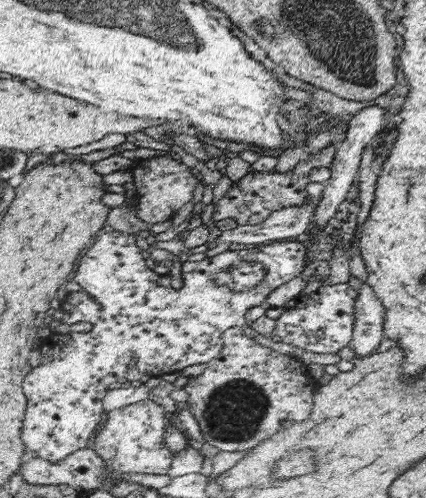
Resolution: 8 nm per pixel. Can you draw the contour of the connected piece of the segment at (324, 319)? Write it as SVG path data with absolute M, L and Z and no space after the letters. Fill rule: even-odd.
M348 283L324 285L304 296L296 296L284 304L284 312L275 320L272 334L280 336L280 342L308 352L337 353L351 341L356 297L357 290L350 287Z

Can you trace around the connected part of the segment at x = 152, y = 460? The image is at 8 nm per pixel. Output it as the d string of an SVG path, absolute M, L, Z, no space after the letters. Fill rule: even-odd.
M150 399L142 400L108 413L92 438L91 446L112 473L168 475L174 455L164 441L166 428L164 408Z

